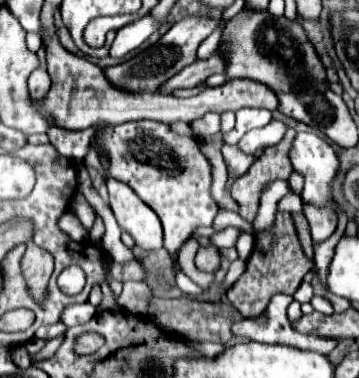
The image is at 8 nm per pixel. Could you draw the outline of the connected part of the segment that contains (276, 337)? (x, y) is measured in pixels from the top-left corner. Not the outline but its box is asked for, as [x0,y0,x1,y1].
[233,294,337,354]

